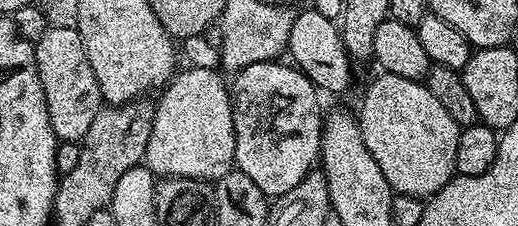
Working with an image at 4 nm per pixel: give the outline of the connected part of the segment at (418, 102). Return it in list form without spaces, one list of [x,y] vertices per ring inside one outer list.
[[[384,72],[378,76],[368,87],[363,106],[357,109],[361,139],[365,139],[369,155],[377,159],[381,175],[385,175],[395,193],[424,199],[432,197],[456,176],[457,139],[461,127],[423,81],[401,79],[401,75]]]

